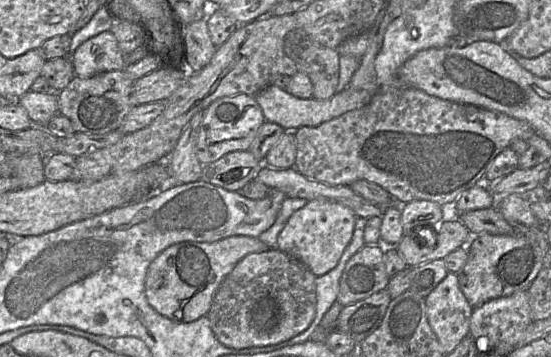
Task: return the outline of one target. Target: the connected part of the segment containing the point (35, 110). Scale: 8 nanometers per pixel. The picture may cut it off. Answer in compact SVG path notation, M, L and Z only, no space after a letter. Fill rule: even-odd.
M29 90L17 98L17 103L26 110L33 125L46 125L58 114L57 93L53 91L38 93Z

